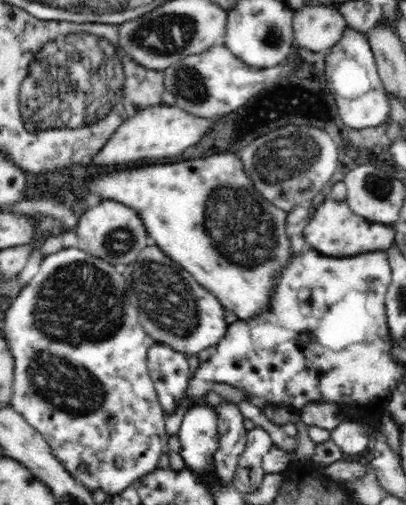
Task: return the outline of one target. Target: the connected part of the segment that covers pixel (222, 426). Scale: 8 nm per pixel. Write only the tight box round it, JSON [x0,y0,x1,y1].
[213,401,247,484]

